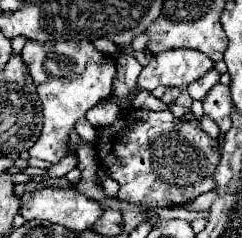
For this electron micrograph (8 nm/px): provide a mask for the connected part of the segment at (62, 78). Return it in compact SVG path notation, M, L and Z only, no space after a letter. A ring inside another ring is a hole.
M28 41L22 49L22 61L26 65L28 75L32 77L34 85L36 85L36 93L42 103L42 123L44 123L40 139L34 143L32 149L28 149L28 153L30 153L30 157L36 157L36 159L42 159L48 163L58 163L66 155L66 141L68 141L70 133L74 131L76 121L84 119L86 111L90 107L94 107L96 103L104 101L112 95L112 79L116 75L114 59L96 51L96 47L90 41L62 41L62 43Z

